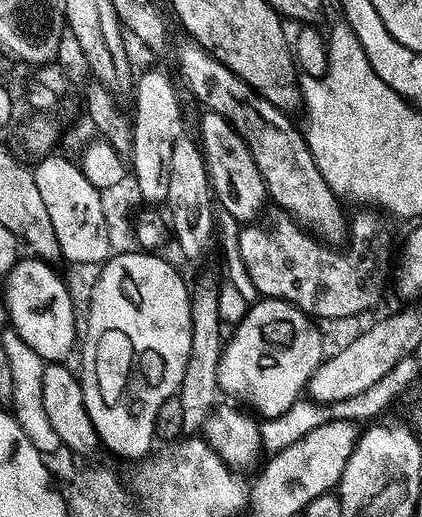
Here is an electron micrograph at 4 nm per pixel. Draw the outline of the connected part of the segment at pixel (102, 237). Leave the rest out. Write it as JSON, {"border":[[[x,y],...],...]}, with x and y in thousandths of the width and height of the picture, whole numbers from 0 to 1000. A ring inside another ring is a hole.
{"border":[[[145,298],[100,308],[81,331],[88,364],[95,366],[107,402],[114,404],[126,437],[135,445],[147,501],[166,513],[182,509],[246,513],[261,501],[265,485],[239,369],[211,352],[175,311],[171,315],[145,304]]]}

